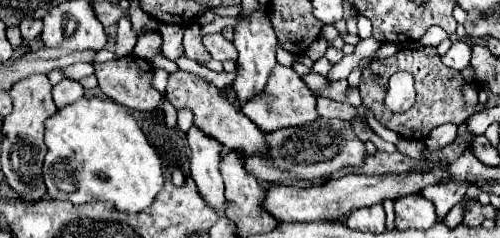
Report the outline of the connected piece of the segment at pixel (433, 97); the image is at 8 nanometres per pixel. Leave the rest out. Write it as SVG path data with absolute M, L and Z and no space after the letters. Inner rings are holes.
M421 47L421 49L405 49L387 59L373 61L367 69L363 69L359 93L363 97L363 103L373 109L377 121L381 121L385 127L389 127L391 131L399 133L405 139L425 139L435 127L445 125L445 123L461 125L469 119L469 115L479 111L479 107L463 107L463 103L459 103L459 83L463 83L463 75L451 67L445 67L445 63L441 61L435 47ZM397 71L409 71L415 77L417 101L415 101L413 109L407 113L391 113L383 105L385 87L381 87L381 85L385 85L387 79ZM375 73L381 75L381 83L377 83L377 85L373 81Z

